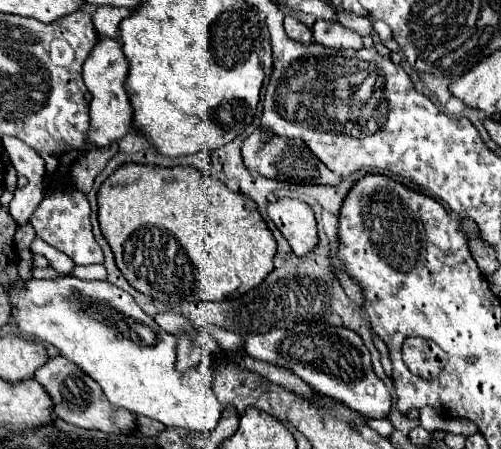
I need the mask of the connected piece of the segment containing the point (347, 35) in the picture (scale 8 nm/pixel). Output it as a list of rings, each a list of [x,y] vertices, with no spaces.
[[[316,19],[312,35],[316,43],[330,49],[362,49],[362,37],[340,23],[328,23],[324,19]]]

